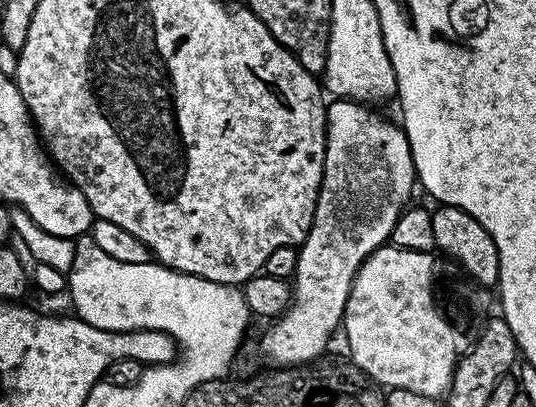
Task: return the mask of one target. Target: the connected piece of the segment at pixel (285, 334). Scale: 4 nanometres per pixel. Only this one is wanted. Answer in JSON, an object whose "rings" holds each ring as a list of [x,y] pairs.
{"rings":[[[335,98],[327,104],[327,145],[325,146],[325,162],[323,163],[323,181],[319,187],[319,197],[317,198],[317,206],[313,214],[313,222],[309,234],[303,240],[302,244],[298,245],[297,251],[297,266],[293,277],[293,291],[291,293],[291,303],[287,309],[279,315],[279,317],[271,323],[267,328],[267,333],[259,340],[259,348],[263,351],[263,356],[267,360],[272,360],[270,363],[275,366],[294,366],[296,364],[305,364],[313,360],[320,359],[324,355],[323,352],[327,348],[327,343],[331,340],[331,335],[343,323],[343,311],[347,305],[349,298],[349,290],[353,286],[355,276],[359,272],[359,267],[371,257],[378,248],[384,247],[390,241],[391,231],[397,222],[397,218],[402,214],[404,208],[408,207],[411,196],[411,191],[416,191],[417,177],[415,174],[415,163],[413,162],[413,154],[411,147],[407,141],[407,135],[403,133],[402,127],[398,123],[390,124],[383,116],[378,116],[374,112],[374,107],[368,106],[366,103],[349,100],[346,98]]]}

